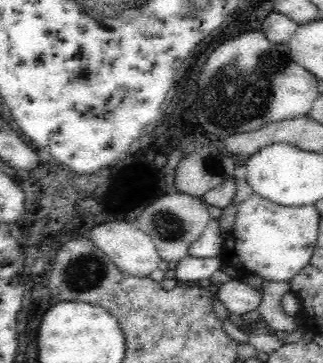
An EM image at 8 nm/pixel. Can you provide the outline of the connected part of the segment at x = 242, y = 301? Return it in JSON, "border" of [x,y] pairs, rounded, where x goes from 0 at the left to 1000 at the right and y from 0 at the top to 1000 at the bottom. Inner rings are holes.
{"border":[[[728,766],[675,785],[675,824],[734,879],[789,848],[805,835],[808,804]]]}

